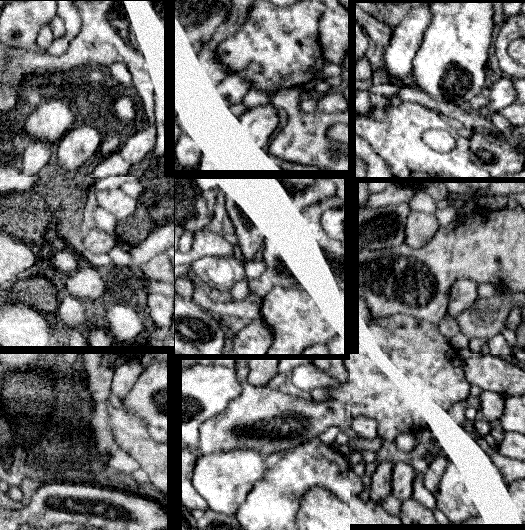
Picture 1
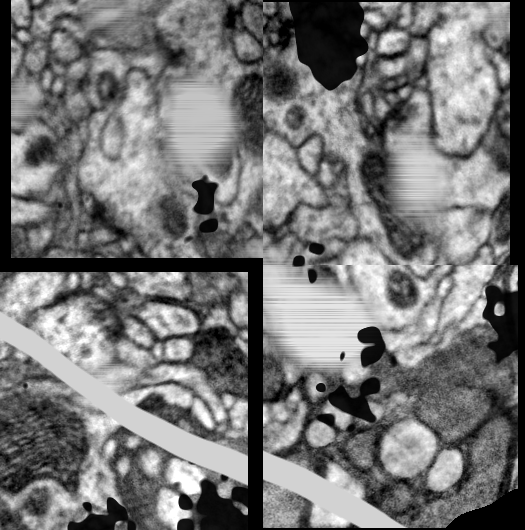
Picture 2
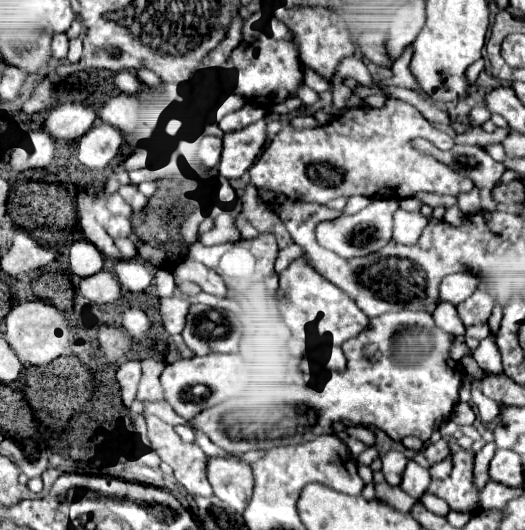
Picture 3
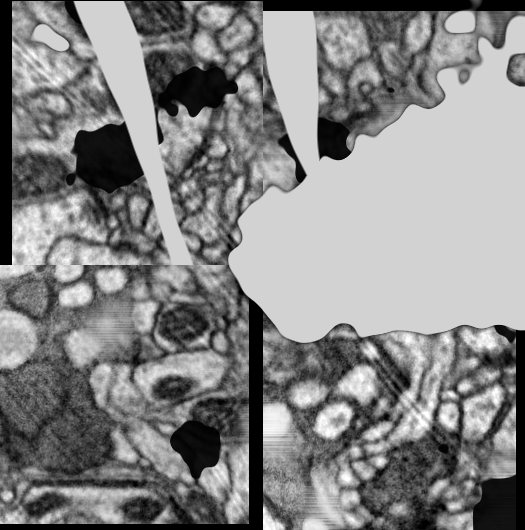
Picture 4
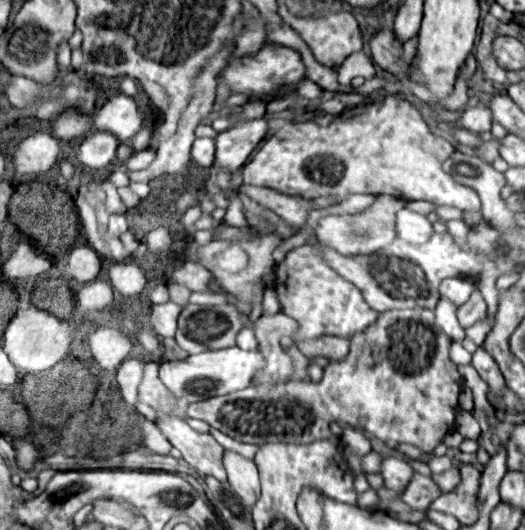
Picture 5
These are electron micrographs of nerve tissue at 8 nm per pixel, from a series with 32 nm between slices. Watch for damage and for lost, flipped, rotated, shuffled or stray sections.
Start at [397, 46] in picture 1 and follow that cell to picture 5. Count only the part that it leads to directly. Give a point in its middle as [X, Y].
[408, 22]

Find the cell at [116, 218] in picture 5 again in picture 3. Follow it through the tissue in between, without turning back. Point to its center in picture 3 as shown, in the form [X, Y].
[118, 227]

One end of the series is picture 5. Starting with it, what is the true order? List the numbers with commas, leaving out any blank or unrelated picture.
5, 4, 3, 2, 1

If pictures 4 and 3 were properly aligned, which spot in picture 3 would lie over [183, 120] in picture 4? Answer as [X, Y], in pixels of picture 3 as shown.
[430, 387]

